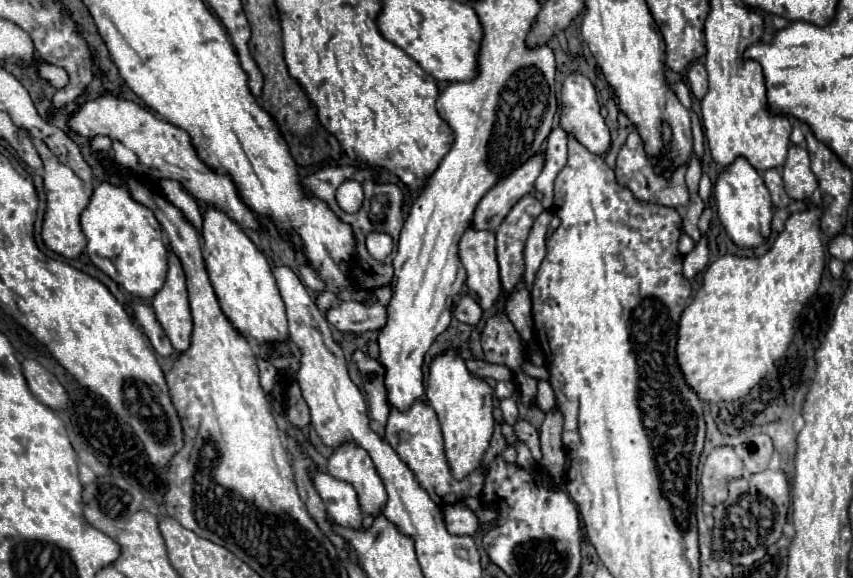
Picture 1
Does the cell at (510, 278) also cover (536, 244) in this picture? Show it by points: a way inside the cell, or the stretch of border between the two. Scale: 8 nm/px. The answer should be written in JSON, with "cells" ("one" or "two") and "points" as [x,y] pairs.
{"cells":"two","points":[[523,279],[525,270],[523,251],[526,240],[530,235],[530,230],[536,218],[543,210]]}

